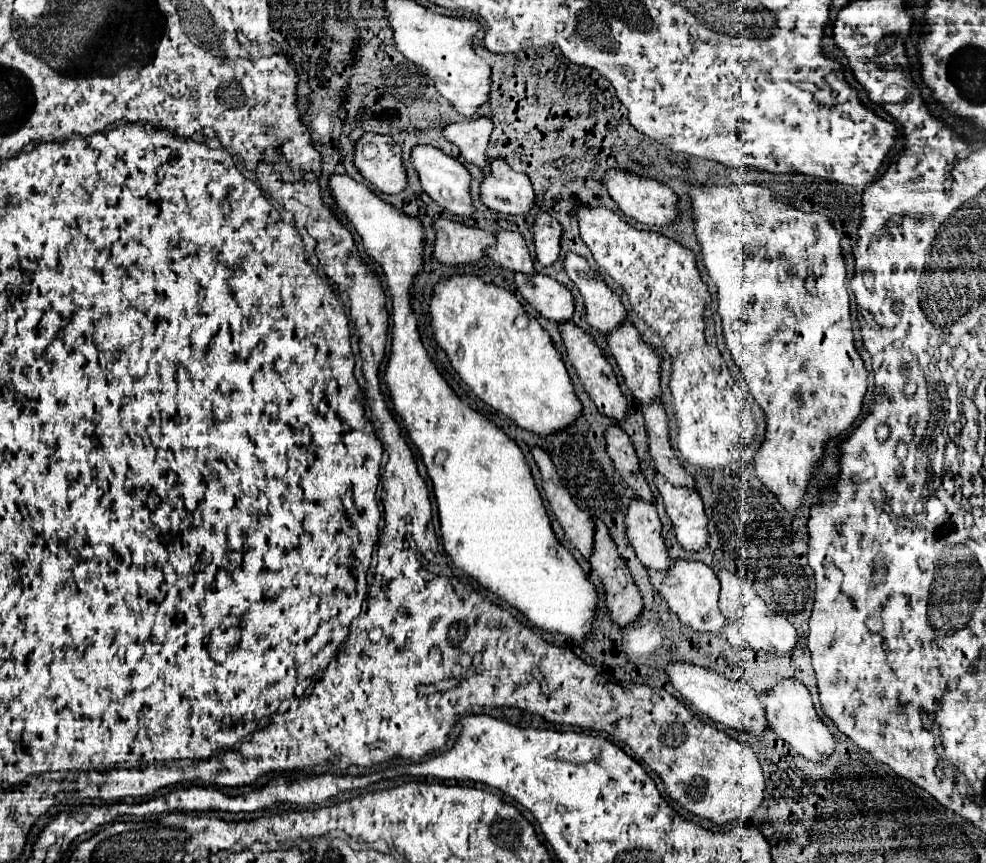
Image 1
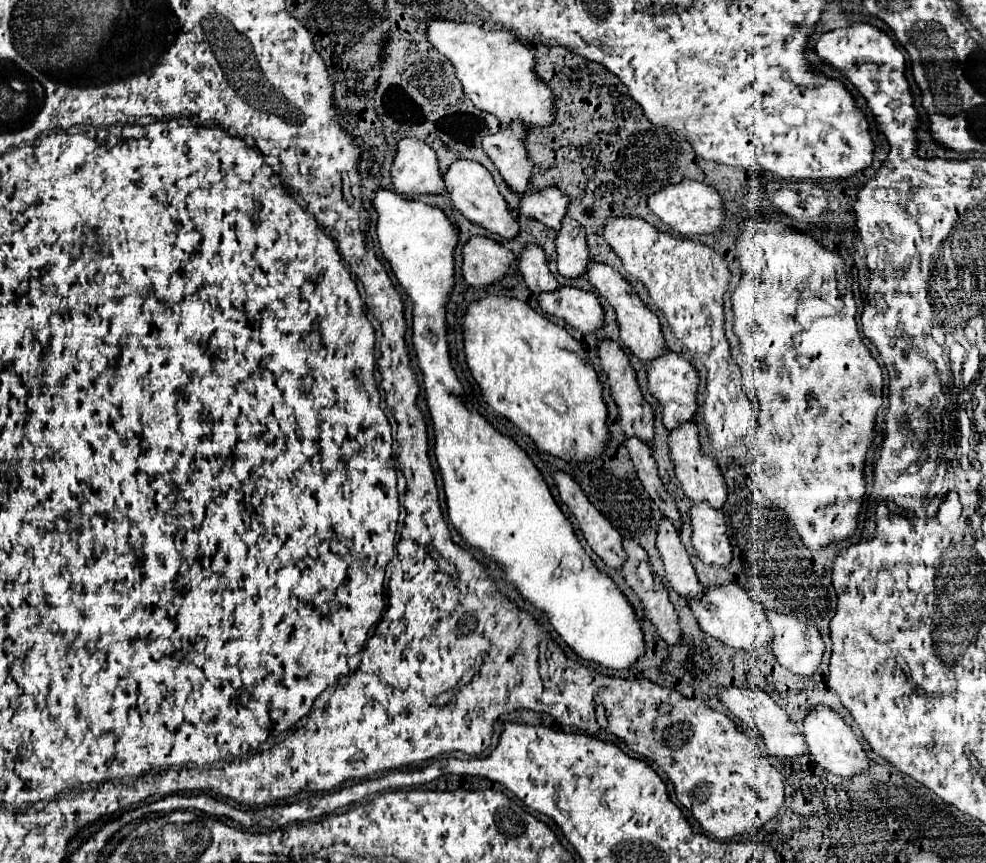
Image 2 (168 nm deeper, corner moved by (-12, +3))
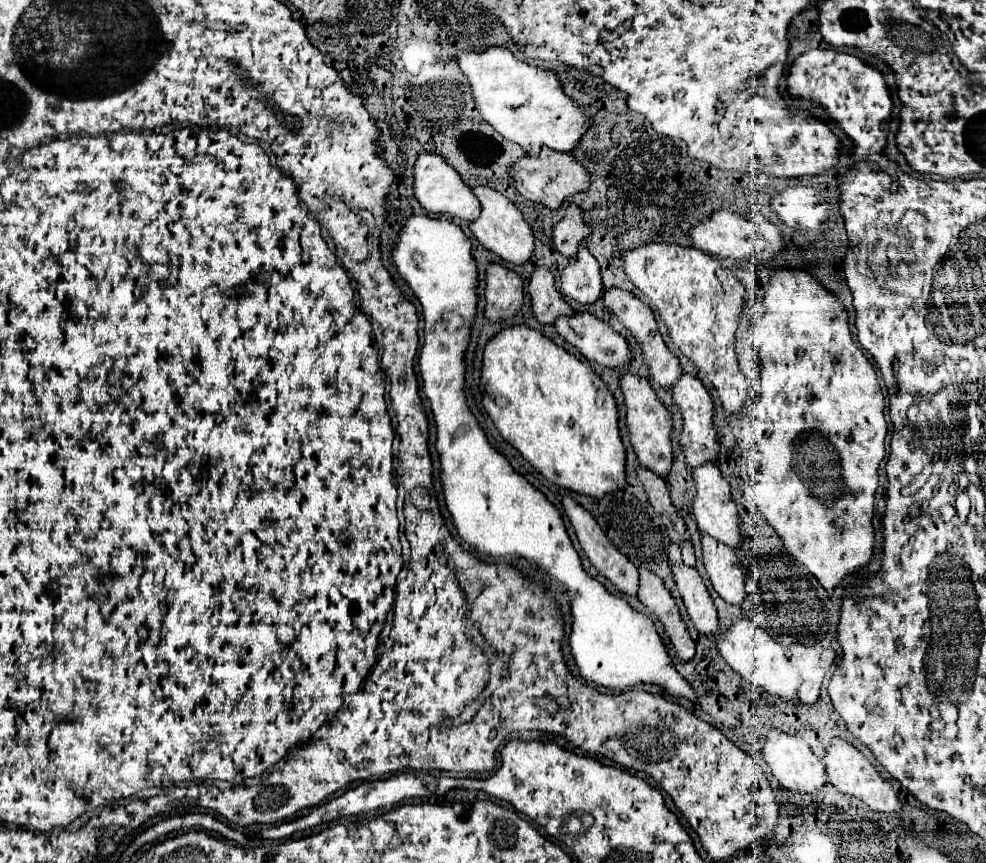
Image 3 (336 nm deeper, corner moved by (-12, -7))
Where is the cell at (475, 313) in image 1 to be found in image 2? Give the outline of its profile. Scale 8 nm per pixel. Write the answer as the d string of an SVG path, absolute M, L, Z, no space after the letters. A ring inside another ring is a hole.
M484 295L468 305L462 321L462 337L464 337L464 353L466 363L482 389L488 405L528 433L538 449L562 457L566 461L590 461L604 453L608 441L606 429L606 405L602 401L602 383L598 381L596 371L588 363L586 349L560 325L548 321L542 313L534 311L528 303L502 297L502 295ZM554 389L566 403L568 411L558 413L550 405L544 403L544 397Z

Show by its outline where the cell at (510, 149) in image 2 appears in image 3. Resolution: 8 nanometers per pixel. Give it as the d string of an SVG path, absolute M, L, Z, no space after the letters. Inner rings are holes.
M544 147L538 157L532 157L532 155L522 157L512 167L512 171L514 171L514 179L516 179L518 191L526 199L530 199L534 203L542 203L542 205L546 205L552 211L558 211L560 205L568 197L590 189L590 173L586 171L586 167L572 153L570 155L568 153L558 153L558 151L552 151L548 147Z

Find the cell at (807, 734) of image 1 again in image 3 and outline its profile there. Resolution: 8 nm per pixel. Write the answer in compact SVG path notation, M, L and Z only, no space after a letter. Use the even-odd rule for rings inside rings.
M834 739L830 749L826 751L824 765L826 765L826 773L828 773L830 783L838 791L864 801L870 809L880 811L880 813L898 813L902 809L902 801L900 801L898 793L892 789L892 785L886 779L882 779L882 775L874 769L874 765L850 743L846 743L842 739Z

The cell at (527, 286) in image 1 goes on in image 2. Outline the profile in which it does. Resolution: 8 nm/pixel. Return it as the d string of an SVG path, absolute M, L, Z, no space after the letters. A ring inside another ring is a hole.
M564 285L558 287L558 291L542 291L538 303L546 315L564 319L568 325L584 333L602 325L602 305L592 291Z

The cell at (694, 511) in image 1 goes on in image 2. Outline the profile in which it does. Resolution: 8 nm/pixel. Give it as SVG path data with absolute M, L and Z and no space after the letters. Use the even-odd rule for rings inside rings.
M710 503L692 505L692 529L692 545L704 563L730 563L732 547L728 543L722 511L714 511Z

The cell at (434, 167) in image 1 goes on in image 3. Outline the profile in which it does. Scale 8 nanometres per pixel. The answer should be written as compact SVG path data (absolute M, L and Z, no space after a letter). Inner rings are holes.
M474 187L474 193L478 197L478 201L482 203L482 213L476 221L470 223L472 233L476 235L476 239L494 255L498 255L500 259L504 259L506 263L514 263L514 265L524 265L526 261L530 261L530 257L534 255L534 233L530 229L530 225L524 221L522 213L498 191L490 189L490 187Z

